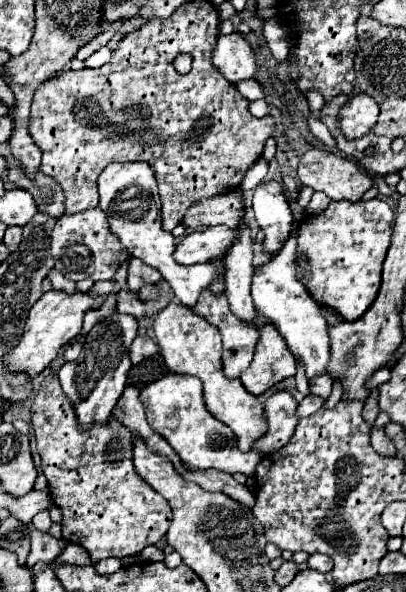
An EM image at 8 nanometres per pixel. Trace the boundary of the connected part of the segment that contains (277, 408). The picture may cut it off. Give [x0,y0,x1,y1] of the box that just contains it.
[253,391,299,455]

